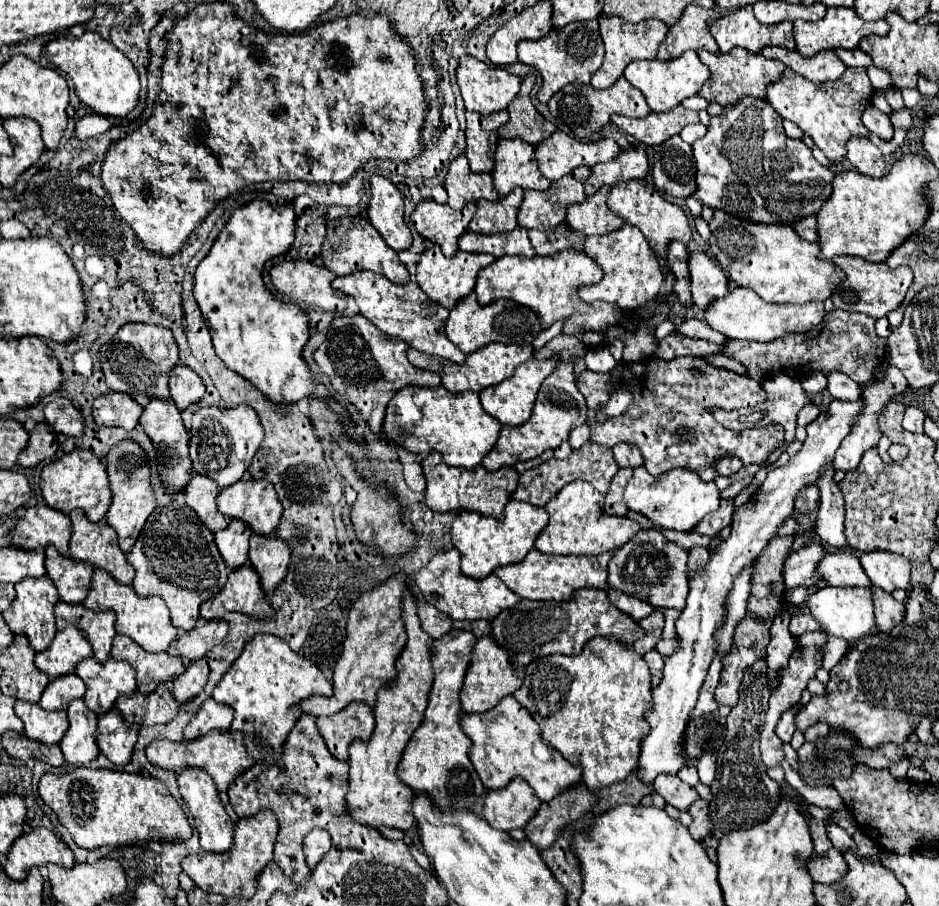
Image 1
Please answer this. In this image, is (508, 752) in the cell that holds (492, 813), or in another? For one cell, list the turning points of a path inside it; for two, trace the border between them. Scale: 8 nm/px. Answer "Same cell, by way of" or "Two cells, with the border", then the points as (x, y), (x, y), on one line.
Two cells, with the border (486, 790), (506, 787), (515, 777), (522, 777), (542, 803)

